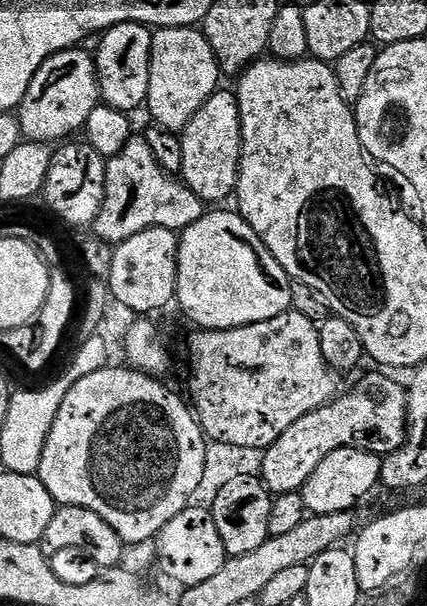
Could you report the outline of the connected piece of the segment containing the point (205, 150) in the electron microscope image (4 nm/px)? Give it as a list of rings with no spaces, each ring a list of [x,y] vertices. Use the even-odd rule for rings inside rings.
[[[230,89],[219,90],[223,98],[212,94],[215,102],[209,100],[188,120],[181,131],[179,158],[183,161],[183,182],[190,193],[205,204],[226,203],[227,186],[231,186],[231,170],[235,170],[235,106],[227,95]]]

